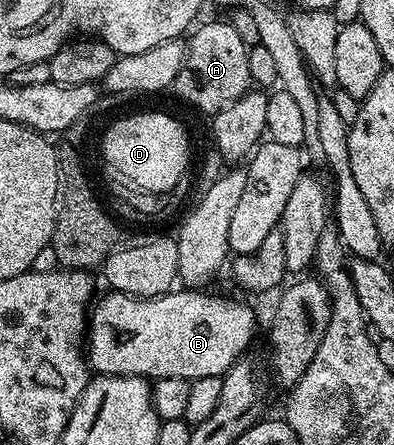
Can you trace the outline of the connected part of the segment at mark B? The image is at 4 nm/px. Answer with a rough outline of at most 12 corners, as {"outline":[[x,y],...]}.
{"outline":[[111,291],[85,357],[109,377],[222,377],[255,333],[235,301]]}

